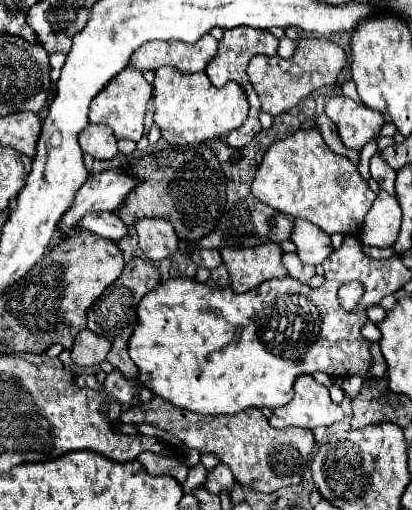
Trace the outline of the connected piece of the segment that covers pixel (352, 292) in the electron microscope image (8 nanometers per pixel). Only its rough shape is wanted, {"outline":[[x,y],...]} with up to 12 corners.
{"outline":[[359,281],[347,283],[339,291],[339,303],[353,311],[363,295]]}

